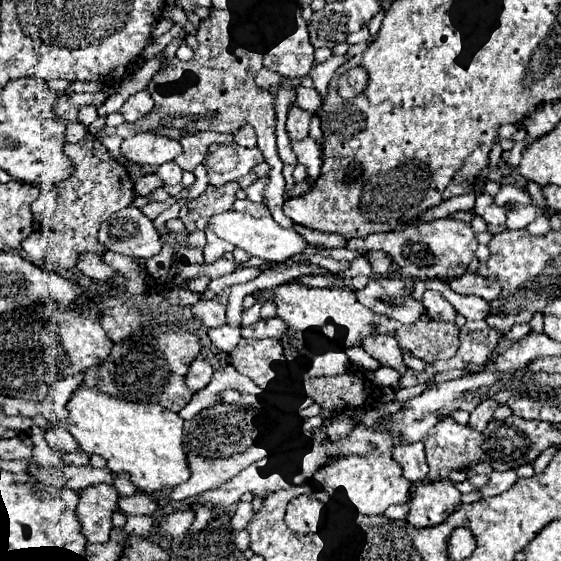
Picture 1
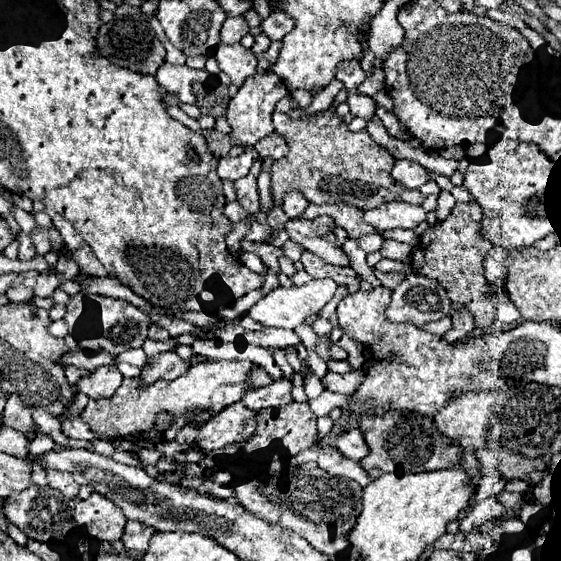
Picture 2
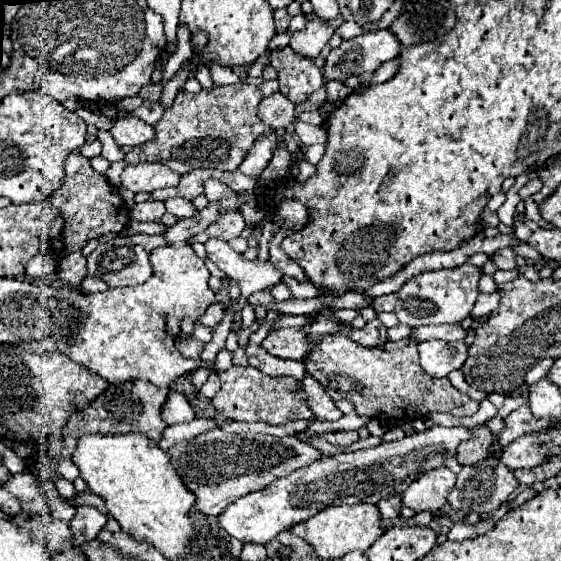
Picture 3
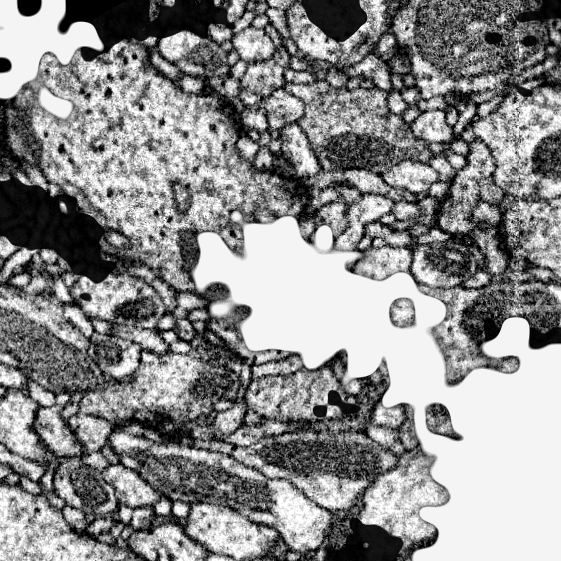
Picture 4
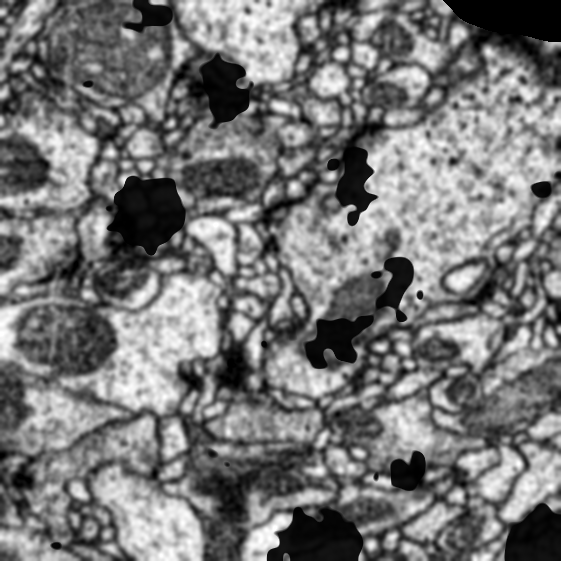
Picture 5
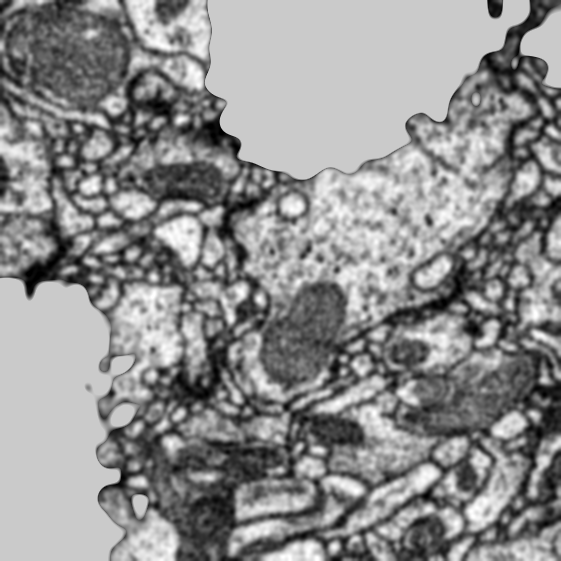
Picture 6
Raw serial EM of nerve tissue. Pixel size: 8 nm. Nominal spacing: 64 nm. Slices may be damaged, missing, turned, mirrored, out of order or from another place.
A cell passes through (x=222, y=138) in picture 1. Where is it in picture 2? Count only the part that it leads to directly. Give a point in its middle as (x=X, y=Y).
(x=352, y=221)

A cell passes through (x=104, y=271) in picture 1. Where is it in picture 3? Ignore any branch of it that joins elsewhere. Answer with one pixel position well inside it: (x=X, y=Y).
(x=71, y=266)

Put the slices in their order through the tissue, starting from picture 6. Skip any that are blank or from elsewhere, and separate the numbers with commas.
6, 5, 4, 3, 2, 1

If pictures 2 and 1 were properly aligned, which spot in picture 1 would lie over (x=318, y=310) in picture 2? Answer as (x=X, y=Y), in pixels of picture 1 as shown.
(x=226, y=240)

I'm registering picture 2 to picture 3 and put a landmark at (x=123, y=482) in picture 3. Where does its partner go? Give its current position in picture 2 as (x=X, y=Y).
(x=409, y=521)

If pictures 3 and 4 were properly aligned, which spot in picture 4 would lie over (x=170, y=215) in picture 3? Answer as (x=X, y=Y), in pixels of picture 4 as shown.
(x=390, y=215)

